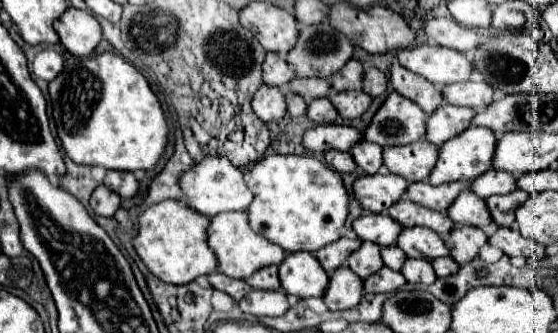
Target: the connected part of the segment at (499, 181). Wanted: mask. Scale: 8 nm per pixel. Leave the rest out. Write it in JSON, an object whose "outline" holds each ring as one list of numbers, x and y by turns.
{"outline":[[491,168,483,176,479,176,475,182,471,182,471,190,481,198,493,196,493,194,509,194,517,190,517,178,511,176,509,172]]}

